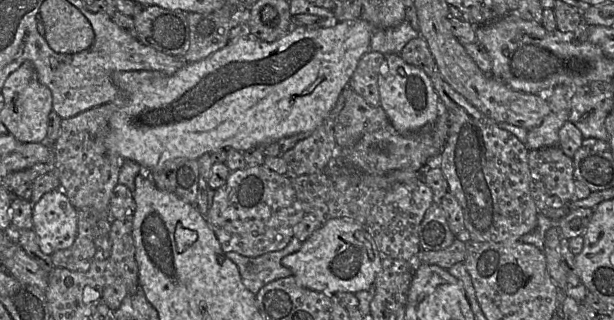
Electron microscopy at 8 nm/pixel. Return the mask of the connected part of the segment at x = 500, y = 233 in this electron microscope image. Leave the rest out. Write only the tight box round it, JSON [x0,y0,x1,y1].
[427,71,538,243]

